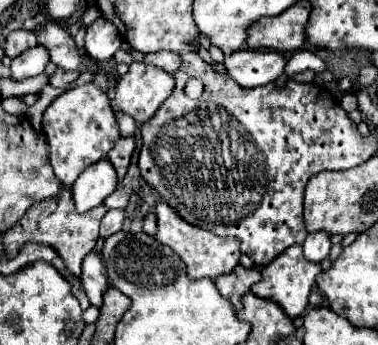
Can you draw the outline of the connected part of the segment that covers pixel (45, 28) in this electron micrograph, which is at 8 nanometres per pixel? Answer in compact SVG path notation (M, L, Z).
M46 22L38 26L34 32L38 36L38 42L48 50L50 60L56 66L64 70L80 70L80 72L90 70L82 64L82 56L78 54L72 36L62 26L58 26L56 22Z

